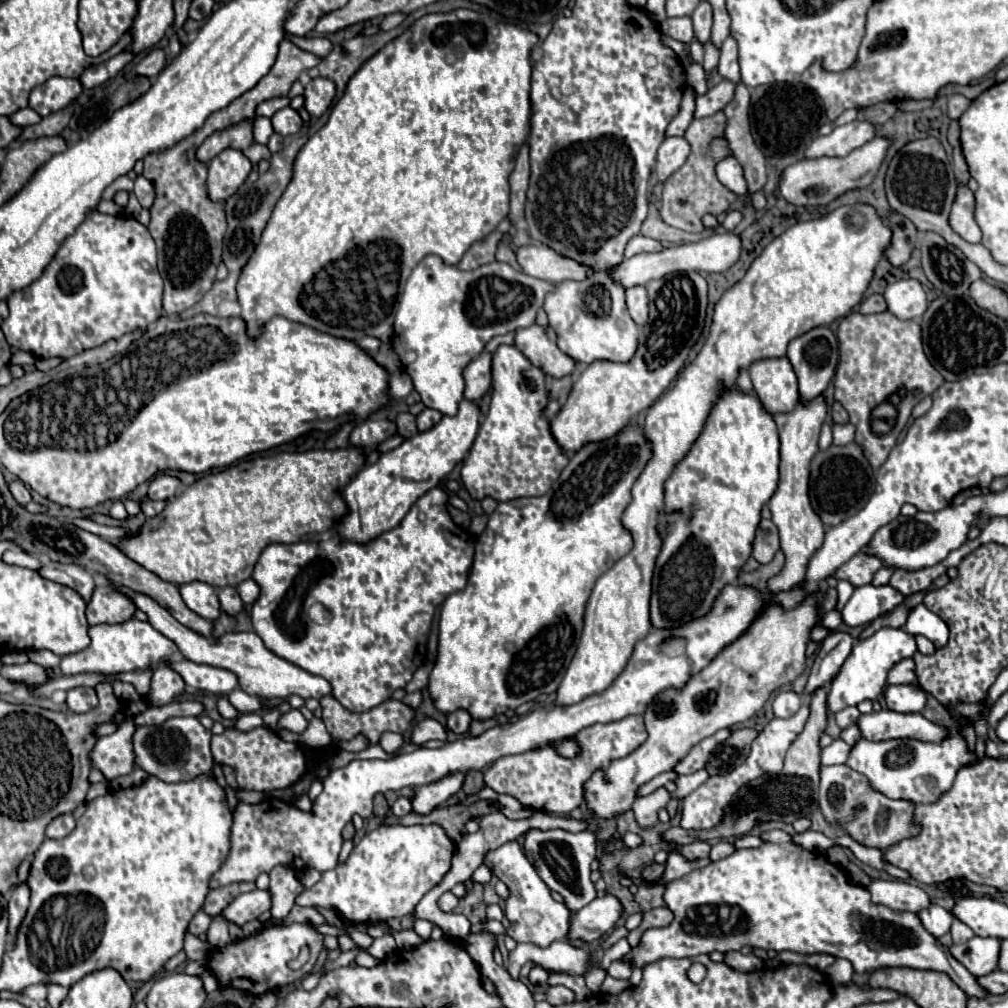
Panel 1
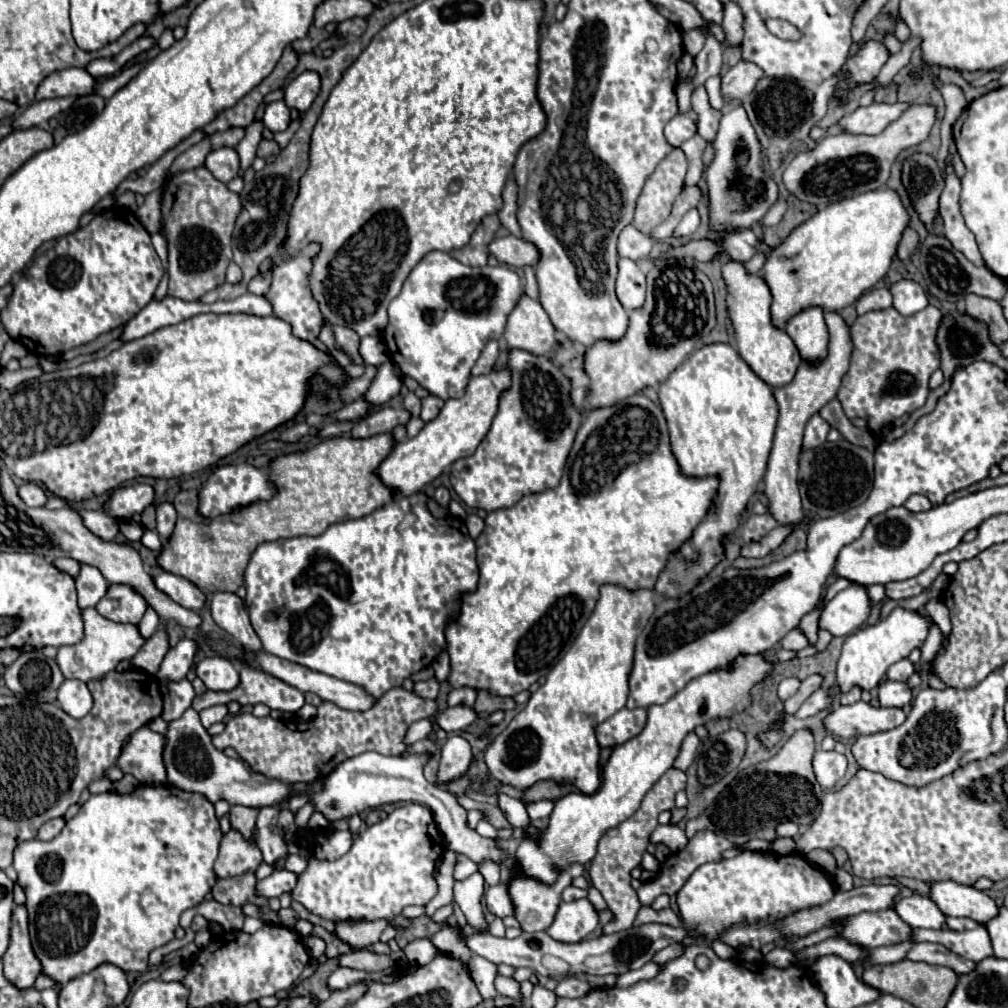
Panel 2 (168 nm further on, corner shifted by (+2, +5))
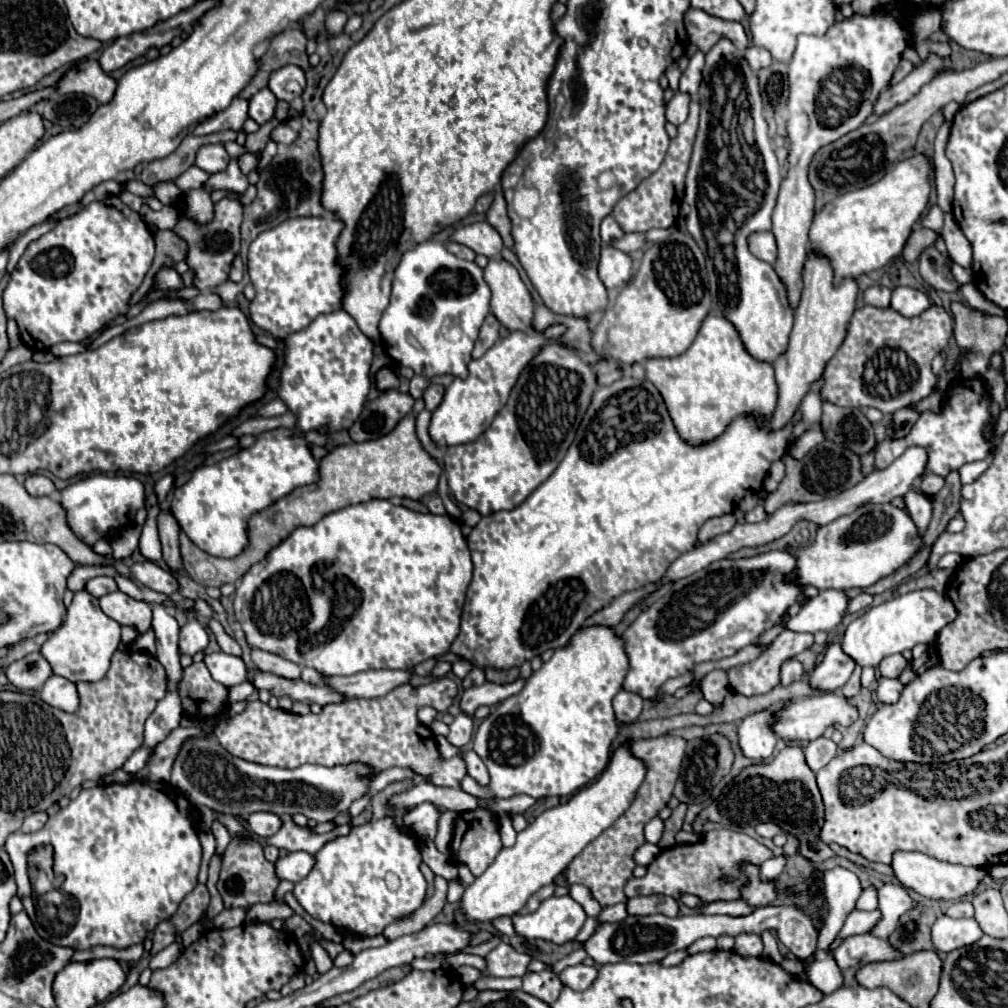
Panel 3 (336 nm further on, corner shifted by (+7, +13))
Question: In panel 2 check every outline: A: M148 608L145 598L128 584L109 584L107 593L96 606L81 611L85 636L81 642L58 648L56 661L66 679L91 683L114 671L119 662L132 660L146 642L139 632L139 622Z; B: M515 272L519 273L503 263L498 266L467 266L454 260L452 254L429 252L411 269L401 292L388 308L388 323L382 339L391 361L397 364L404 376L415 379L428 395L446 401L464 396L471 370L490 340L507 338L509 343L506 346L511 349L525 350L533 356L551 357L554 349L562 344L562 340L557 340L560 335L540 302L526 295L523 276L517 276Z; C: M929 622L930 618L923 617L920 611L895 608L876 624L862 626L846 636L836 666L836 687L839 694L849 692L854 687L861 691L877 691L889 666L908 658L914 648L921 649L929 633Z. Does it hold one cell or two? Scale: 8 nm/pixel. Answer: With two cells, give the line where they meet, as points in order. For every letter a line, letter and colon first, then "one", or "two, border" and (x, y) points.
A: two, border (93, 607), (112, 621), (135, 623), (137, 625)
B: two, border (525, 295), (516, 302), (508, 314), (503, 337)
C: one

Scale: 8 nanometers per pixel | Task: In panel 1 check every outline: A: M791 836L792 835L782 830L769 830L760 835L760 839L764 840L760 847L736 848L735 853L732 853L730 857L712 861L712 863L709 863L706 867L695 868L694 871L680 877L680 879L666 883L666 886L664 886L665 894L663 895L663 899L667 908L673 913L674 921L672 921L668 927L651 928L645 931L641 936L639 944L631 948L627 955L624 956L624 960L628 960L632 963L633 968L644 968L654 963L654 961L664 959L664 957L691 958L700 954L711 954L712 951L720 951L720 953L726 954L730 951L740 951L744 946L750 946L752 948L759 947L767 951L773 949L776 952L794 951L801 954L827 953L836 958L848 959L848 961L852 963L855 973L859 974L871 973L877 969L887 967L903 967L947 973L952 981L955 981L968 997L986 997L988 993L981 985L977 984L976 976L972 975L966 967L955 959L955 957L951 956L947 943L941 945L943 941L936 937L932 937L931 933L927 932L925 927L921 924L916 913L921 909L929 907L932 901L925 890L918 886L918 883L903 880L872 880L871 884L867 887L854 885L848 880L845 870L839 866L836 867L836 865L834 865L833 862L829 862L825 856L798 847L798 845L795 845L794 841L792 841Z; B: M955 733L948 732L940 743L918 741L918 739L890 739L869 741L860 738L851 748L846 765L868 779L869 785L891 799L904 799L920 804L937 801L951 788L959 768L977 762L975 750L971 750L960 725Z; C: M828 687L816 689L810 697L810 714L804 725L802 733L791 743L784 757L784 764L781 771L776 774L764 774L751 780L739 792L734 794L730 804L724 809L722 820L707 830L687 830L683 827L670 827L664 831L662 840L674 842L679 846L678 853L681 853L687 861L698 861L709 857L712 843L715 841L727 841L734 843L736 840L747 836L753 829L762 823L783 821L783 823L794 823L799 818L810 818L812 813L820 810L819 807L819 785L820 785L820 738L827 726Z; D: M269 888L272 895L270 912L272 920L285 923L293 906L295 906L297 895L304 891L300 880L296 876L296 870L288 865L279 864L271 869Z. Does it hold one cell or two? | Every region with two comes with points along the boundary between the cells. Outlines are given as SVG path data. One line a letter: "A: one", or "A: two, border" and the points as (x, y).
A: two, border (866, 887), (870, 900), (875, 904), (883, 904), (894, 910), (909, 910), (915, 913)
B: one
C: two, border (711, 841), (695, 840), (679, 847)
D: one

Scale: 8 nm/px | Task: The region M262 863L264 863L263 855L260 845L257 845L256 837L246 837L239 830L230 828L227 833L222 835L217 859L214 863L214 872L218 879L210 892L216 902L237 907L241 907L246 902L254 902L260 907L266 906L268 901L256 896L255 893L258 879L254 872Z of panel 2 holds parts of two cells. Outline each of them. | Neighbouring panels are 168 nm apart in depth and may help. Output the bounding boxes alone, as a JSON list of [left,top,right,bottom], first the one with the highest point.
[[214,828,264,879],[210,873,268,907]]

